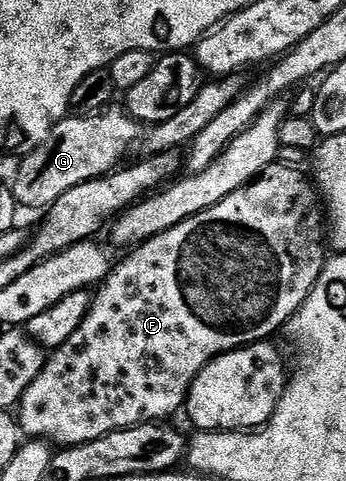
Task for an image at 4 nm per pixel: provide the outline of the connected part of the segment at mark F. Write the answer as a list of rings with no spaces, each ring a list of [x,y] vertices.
[[[276,161],[269,165],[269,169],[265,169],[258,179],[246,183],[241,189],[237,189],[237,193],[229,193],[229,197],[213,205],[213,209],[205,209],[181,221],[181,225],[173,225],[173,229],[146,239],[130,252],[132,255],[128,259],[123,259],[120,263],[118,260],[112,266],[107,278],[98,284],[89,313],[85,321],[81,321],[77,333],[73,333],[73,337],[69,337],[65,345],[54,348],[48,354],[46,365],[41,369],[41,373],[37,373],[37,381],[33,381],[33,385],[29,385],[29,389],[25,389],[25,393],[19,398],[17,418],[24,436],[35,441],[46,441],[60,448],[76,447],[82,443],[97,441],[97,437],[105,437],[114,431],[135,427],[139,423],[170,420],[170,415],[175,415],[178,411],[180,414],[184,410],[187,394],[197,373],[201,373],[201,369],[205,369],[209,361],[213,361],[218,355],[224,355],[226,351],[246,347],[248,343],[270,340],[271,334],[279,326],[280,330],[291,322],[291,318],[299,312],[299,306],[309,297],[313,285],[317,285],[323,265],[329,258],[329,247],[325,242],[325,211],[321,206],[321,196],[316,184],[309,178],[308,172],[306,175],[305,172],[283,162]]]

